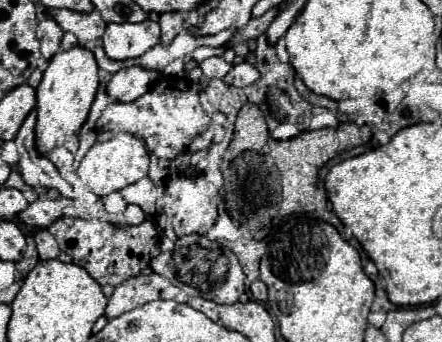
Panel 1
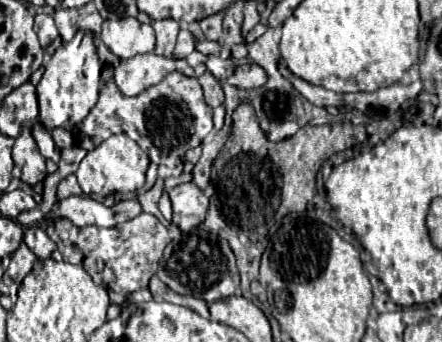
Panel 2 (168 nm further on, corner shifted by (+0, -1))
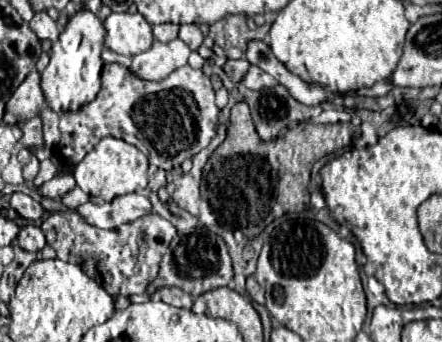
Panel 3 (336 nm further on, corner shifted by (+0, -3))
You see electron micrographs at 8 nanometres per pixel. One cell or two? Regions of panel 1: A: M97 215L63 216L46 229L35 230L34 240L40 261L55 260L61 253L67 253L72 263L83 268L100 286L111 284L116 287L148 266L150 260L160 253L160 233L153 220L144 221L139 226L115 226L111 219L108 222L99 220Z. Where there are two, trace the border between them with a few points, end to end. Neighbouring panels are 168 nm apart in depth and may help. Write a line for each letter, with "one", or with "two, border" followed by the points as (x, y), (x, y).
A: two, border (47, 229), (56, 241), (61, 252)

